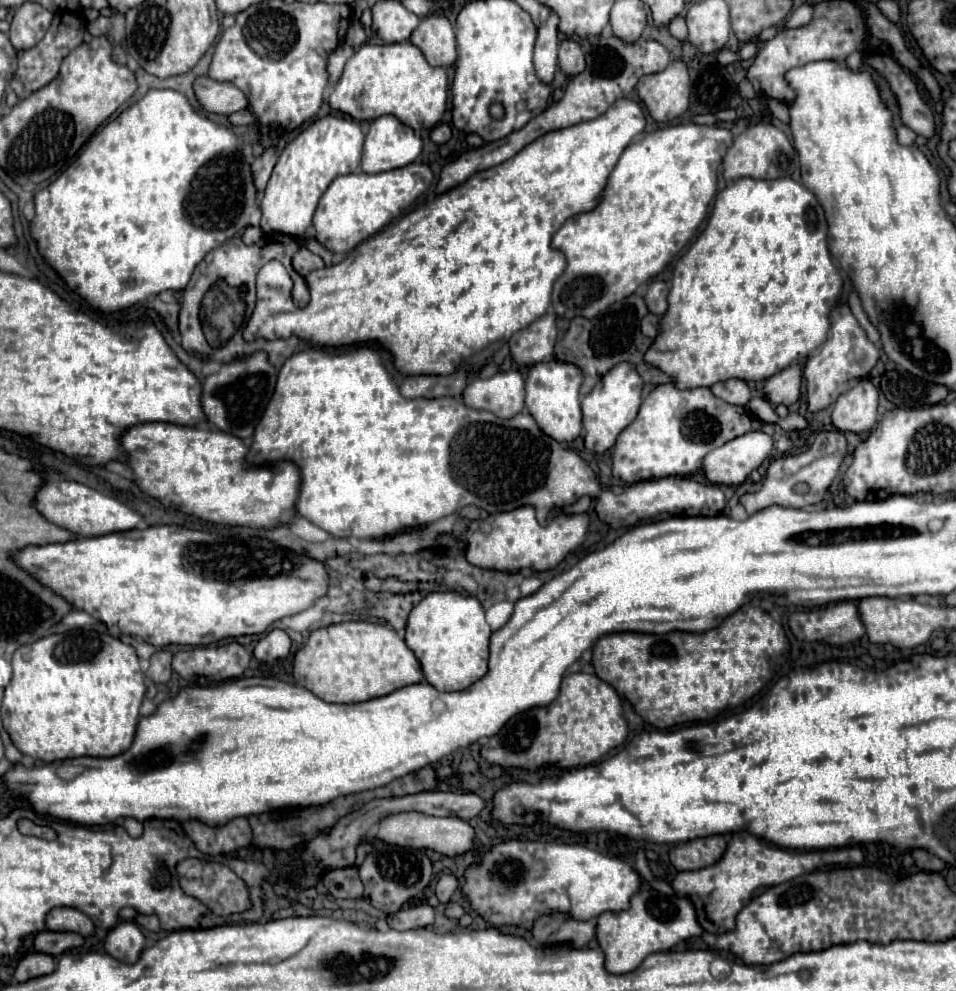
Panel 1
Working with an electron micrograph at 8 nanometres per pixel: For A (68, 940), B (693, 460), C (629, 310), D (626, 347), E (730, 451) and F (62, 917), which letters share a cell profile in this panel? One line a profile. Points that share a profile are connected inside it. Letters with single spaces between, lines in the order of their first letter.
A
B
C D
E
F

